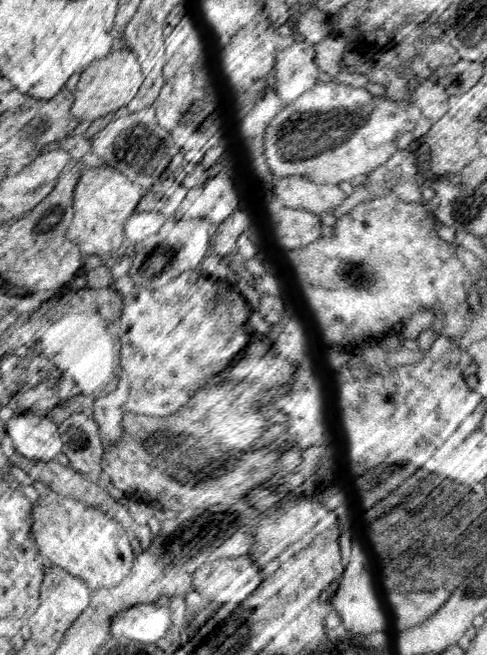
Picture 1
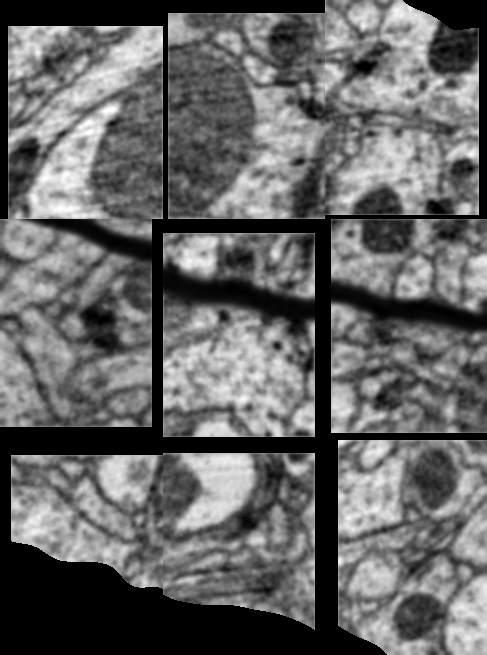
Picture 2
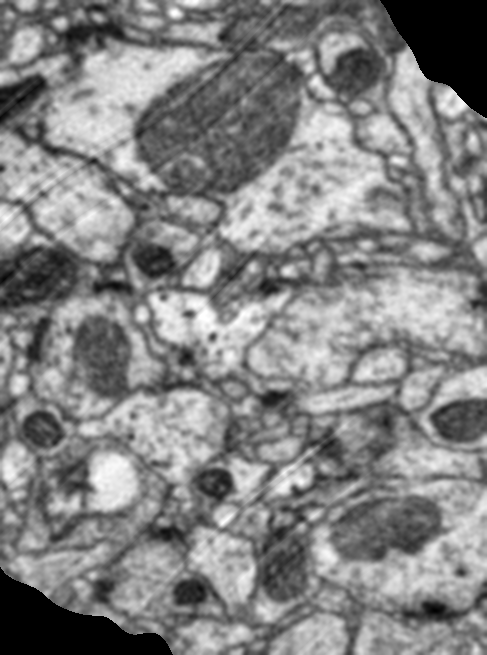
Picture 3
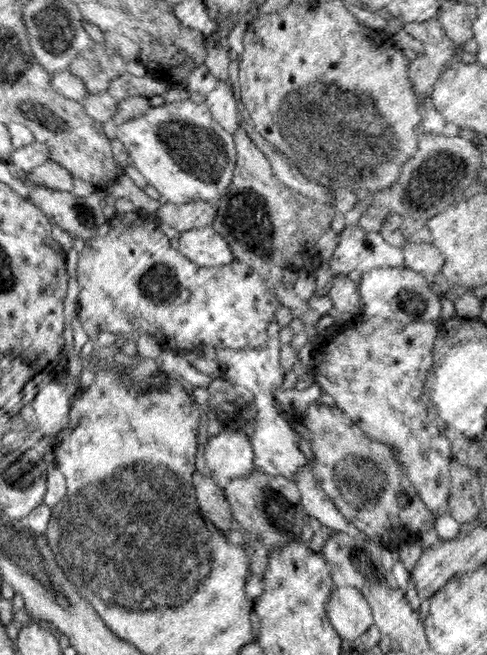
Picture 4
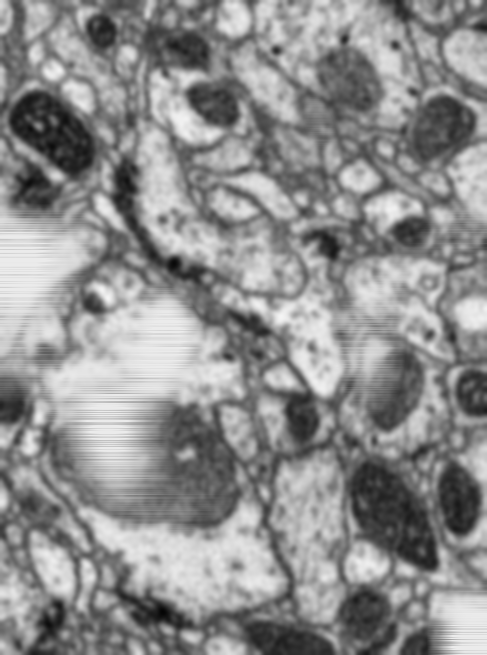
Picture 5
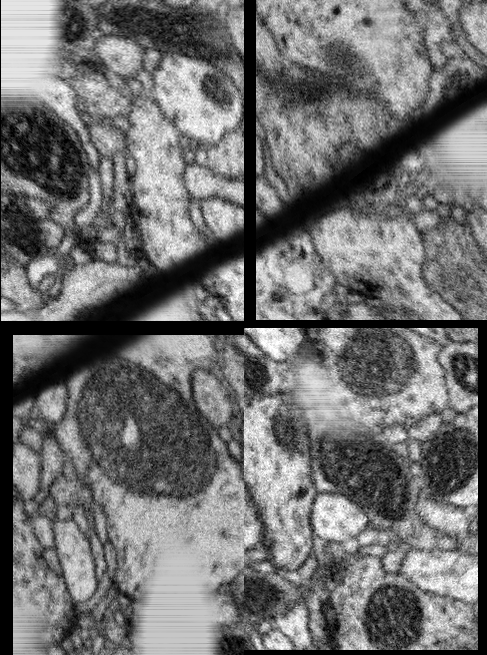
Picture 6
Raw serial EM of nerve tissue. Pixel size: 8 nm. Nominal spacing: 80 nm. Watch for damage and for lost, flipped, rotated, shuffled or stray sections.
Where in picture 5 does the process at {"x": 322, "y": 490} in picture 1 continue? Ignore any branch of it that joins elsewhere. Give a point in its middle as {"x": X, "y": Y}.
{"x": 292, "y": 424}

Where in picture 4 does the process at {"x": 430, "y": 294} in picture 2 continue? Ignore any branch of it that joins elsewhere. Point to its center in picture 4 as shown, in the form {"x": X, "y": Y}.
{"x": 205, "y": 247}

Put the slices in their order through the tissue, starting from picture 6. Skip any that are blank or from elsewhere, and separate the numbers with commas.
6, 5, 3, 1, 4, 2

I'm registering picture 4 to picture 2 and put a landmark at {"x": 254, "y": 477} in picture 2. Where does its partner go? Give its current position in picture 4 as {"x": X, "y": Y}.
{"x": 465, "y": 347}

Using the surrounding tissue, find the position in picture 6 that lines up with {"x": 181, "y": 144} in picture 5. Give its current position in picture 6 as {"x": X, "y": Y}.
{"x": 186, "y": 143}

